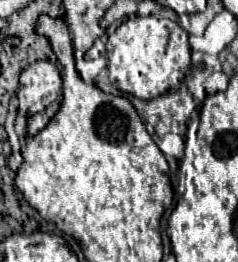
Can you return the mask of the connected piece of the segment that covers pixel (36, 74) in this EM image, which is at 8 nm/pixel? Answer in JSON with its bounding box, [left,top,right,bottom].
[19,61,61,115]

